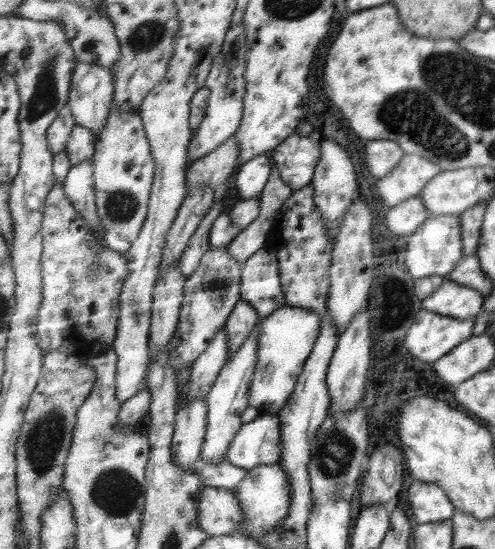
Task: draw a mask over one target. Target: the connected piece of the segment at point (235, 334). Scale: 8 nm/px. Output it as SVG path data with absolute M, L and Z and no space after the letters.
M240 299L224 325L226 333L229 333L229 345L231 349L230 357L226 361L230 361L233 353L241 348L241 345L245 343L246 338L250 336L250 332L253 331L254 326L259 321L259 313L256 312L252 302Z

